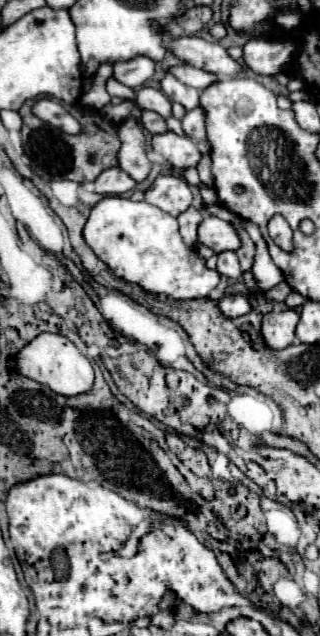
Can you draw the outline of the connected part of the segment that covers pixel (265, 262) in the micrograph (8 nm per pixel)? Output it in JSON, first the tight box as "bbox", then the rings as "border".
{"bbox":[245,230,283,290],"border":[[[245,230],[249,234],[249,238],[253,238],[253,242],[257,244],[257,258],[255,258],[255,264],[253,264],[253,274],[259,282],[259,288],[263,290],[269,290],[273,286],[277,286],[279,282],[283,282],[283,272],[279,270],[279,266],[271,260],[269,256],[269,250],[267,250],[267,244],[261,236],[259,230]]]}

